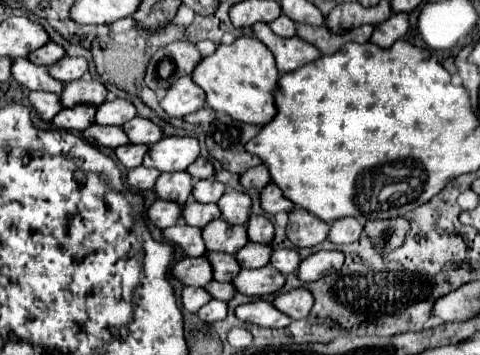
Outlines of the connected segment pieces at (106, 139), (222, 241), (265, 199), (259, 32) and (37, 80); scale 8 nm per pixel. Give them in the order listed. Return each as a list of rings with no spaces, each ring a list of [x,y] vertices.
[[[91,124],[87,130],[83,130],[83,138],[99,144],[99,146],[109,146],[109,148],[117,148],[127,144],[127,134],[123,134],[121,126],[99,126],[99,124]]]
[[[221,218],[203,228],[203,240],[207,250],[227,254],[237,254],[249,242],[245,226],[231,226]]]
[[[271,182],[261,190],[261,206],[269,214],[277,214],[277,212],[291,212],[295,204],[289,198],[283,198],[279,186]]]
[[[263,22],[253,26],[255,36],[273,52],[277,68],[281,74],[287,74],[303,64],[315,62],[321,54],[319,50],[315,50],[315,46],[311,46],[309,42],[303,42],[299,36],[293,38],[279,38],[277,34],[271,32],[271,28]]]
[[[15,58],[11,66],[11,74],[19,84],[27,86],[29,90],[45,90],[45,92],[61,94],[65,84],[55,82],[55,78],[47,74],[47,68],[49,66],[35,66],[29,58]]]

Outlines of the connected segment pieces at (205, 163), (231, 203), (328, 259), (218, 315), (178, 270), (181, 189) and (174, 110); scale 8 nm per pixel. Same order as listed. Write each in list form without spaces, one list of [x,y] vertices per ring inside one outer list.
[[[197,158],[189,168],[187,168],[187,172],[195,178],[195,180],[201,180],[201,178],[213,178],[215,176],[215,168],[213,168],[213,164],[207,160],[207,158]]]
[[[225,192],[223,198],[217,202],[217,206],[221,208],[223,220],[231,222],[231,224],[247,224],[247,218],[251,214],[251,198],[245,192]]]
[[[319,250],[301,262],[297,276],[303,282],[313,282],[333,270],[341,270],[341,266],[343,266],[343,254],[339,250]]]
[[[211,300],[209,304],[205,304],[197,316],[203,320],[203,322],[217,322],[217,320],[223,320],[227,316],[227,304],[225,302],[219,302],[219,300]]]
[[[207,256],[183,258],[181,262],[175,264],[173,276],[181,280],[185,286],[207,286],[213,280],[211,262]]]
[[[183,172],[179,174],[161,174],[155,182],[155,192],[163,200],[175,200],[185,204],[193,192],[193,178]]]
[[[191,76],[179,78],[167,90],[167,96],[161,100],[161,106],[169,116],[183,118],[185,114],[191,114],[205,106],[205,94],[203,90],[199,90],[199,86],[195,86]]]

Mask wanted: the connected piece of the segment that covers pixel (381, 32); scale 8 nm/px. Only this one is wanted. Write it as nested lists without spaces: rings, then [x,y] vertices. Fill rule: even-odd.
[[[405,12],[391,14],[389,20],[375,26],[371,42],[375,42],[377,46],[391,46],[391,42],[407,34],[407,28],[409,28],[409,16]]]

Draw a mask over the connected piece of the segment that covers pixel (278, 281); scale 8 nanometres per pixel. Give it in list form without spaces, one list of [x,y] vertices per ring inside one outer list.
[[[263,266],[263,268],[243,268],[235,278],[233,284],[237,292],[279,292],[285,284],[285,276],[279,274],[273,266]]]

